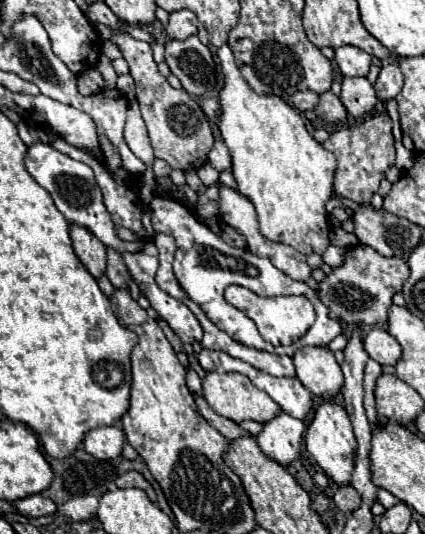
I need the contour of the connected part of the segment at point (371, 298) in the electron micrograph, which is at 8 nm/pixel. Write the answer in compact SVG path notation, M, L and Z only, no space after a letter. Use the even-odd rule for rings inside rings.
M357 244L347 248L343 266L333 268L333 274L319 284L317 294L321 302L331 308L333 316L347 324L385 324L389 318L387 310L393 304L393 294L401 292L407 278L409 266L401 258L385 258L373 248Z

